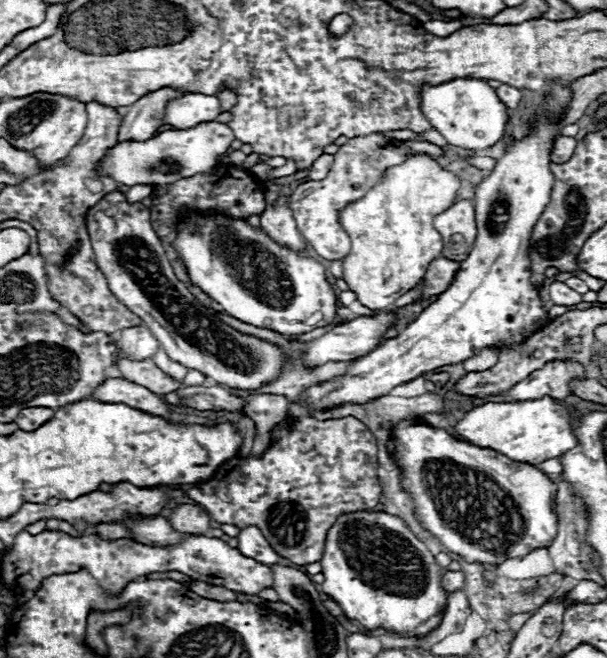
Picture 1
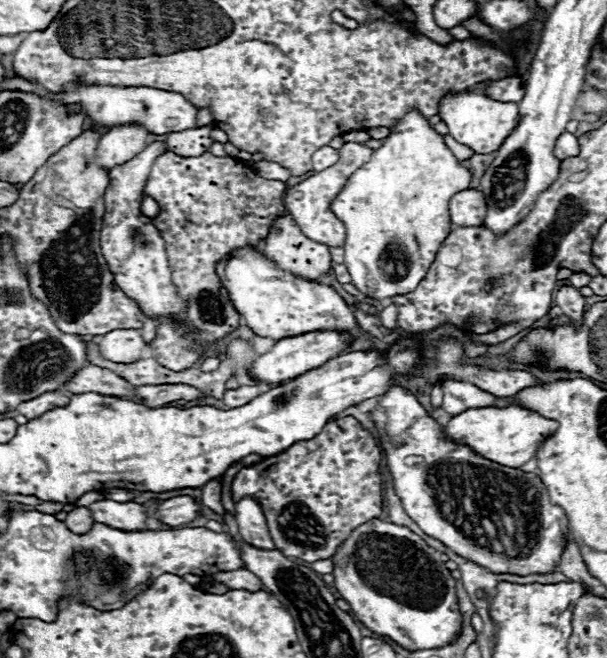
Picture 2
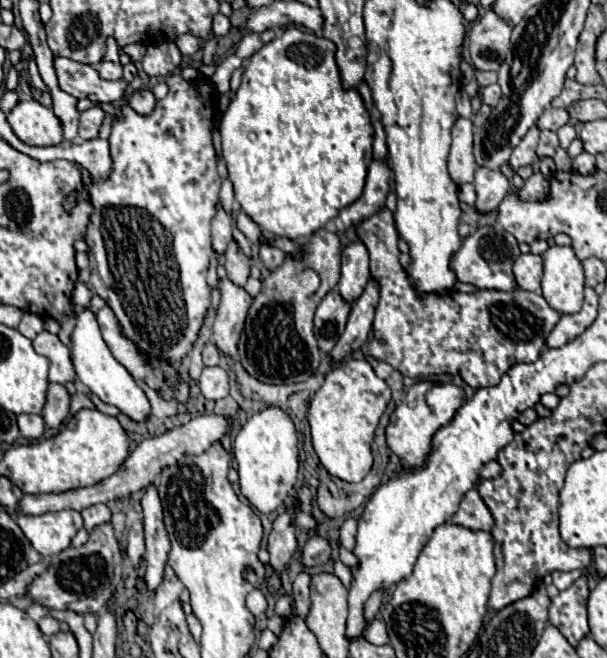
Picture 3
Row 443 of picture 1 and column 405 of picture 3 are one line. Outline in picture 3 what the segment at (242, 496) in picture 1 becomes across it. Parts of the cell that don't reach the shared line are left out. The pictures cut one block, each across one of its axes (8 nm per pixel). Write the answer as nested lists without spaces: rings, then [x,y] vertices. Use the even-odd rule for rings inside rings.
[[[388,208],[360,222],[358,238],[370,252],[370,272],[380,284],[380,302],[372,324],[374,340],[368,342],[368,352],[404,376],[418,380],[420,376],[458,372],[472,388],[496,386],[514,364],[540,358],[546,336],[560,320],[560,314],[540,294],[520,288],[514,292],[478,290],[474,294],[452,290],[422,300],[398,262],[398,230]]]

